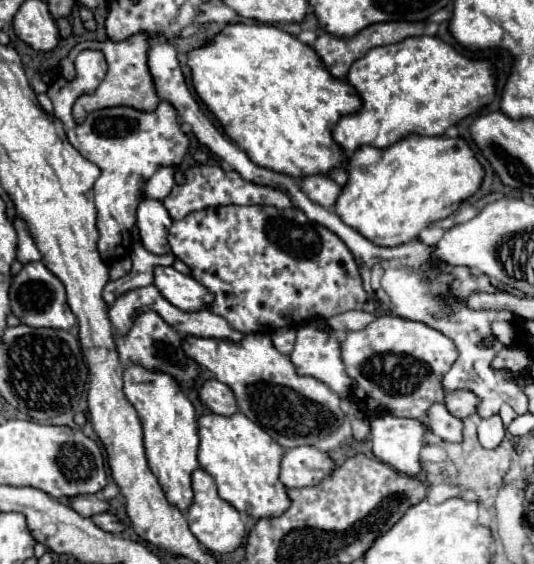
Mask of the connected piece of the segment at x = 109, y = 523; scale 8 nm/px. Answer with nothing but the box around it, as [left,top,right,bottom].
[91,514,125,534]

